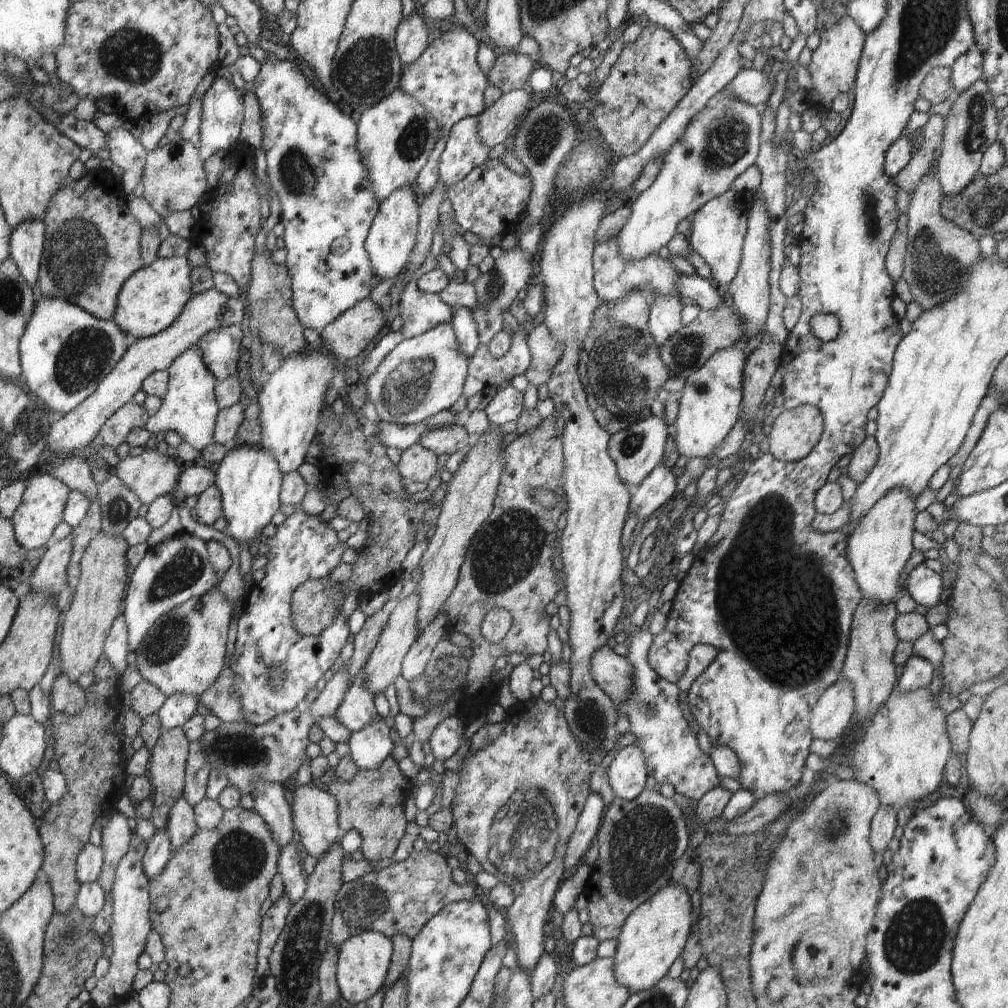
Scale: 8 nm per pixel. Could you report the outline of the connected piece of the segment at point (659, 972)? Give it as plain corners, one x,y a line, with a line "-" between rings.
668,883
644,901
622,925
617,938
617,951
614,959
614,976
630,992
640,992
652,988
670,966
681,956
692,927
692,905
688,891
676,883

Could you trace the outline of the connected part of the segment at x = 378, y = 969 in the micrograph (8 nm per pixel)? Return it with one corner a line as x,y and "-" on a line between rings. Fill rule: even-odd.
364,931
348,937
338,949
337,985
341,996
354,1005
374,996
385,984
391,965
391,938
378,931

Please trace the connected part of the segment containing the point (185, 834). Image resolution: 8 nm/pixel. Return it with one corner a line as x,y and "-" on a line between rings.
182,794
170,807
165,830
174,850
179,849
187,840
190,840
198,829
199,826
196,824
193,808

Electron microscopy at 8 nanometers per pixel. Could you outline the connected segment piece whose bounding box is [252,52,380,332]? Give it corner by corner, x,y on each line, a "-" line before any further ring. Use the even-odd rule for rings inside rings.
268,52
258,76
253,80
257,96
262,131
261,148
265,150
267,175
282,209
283,239
287,254
287,269
291,274
293,309
303,328
321,331
337,316
370,296
379,282
373,275
365,242
379,200
368,187
368,171
357,149
357,124
339,106
338,99
325,96
306,82
298,65
281,60

